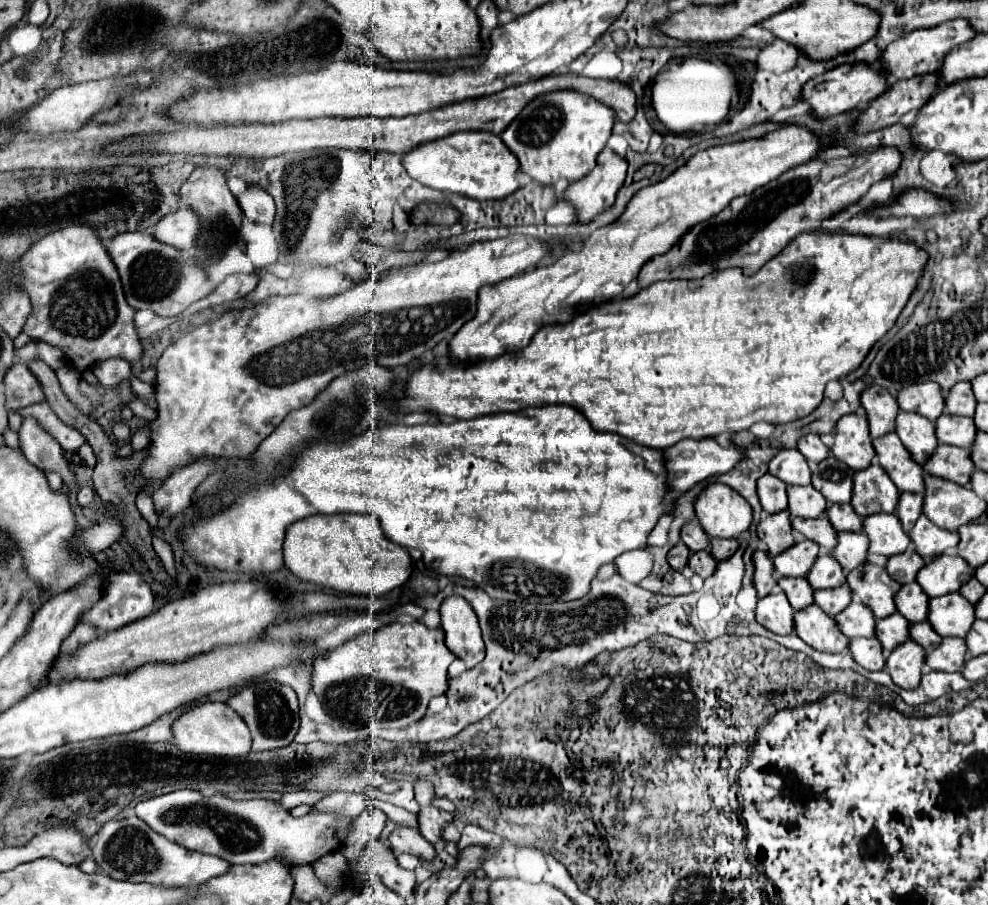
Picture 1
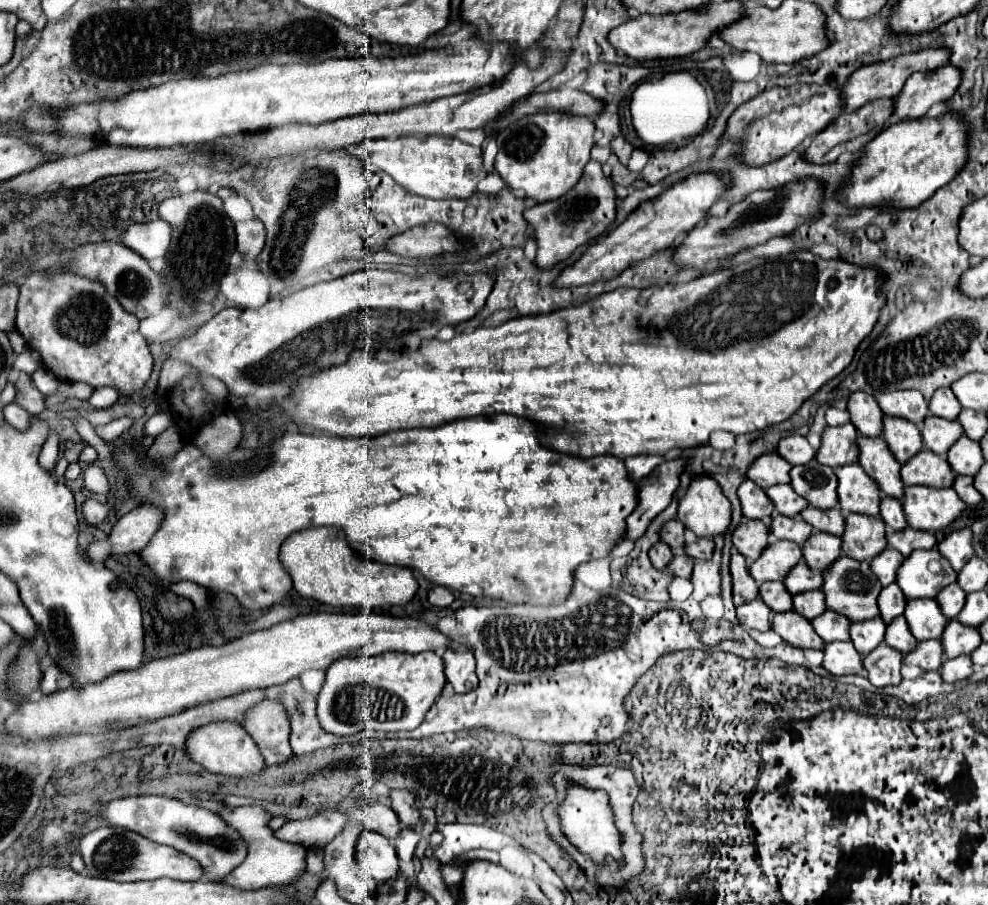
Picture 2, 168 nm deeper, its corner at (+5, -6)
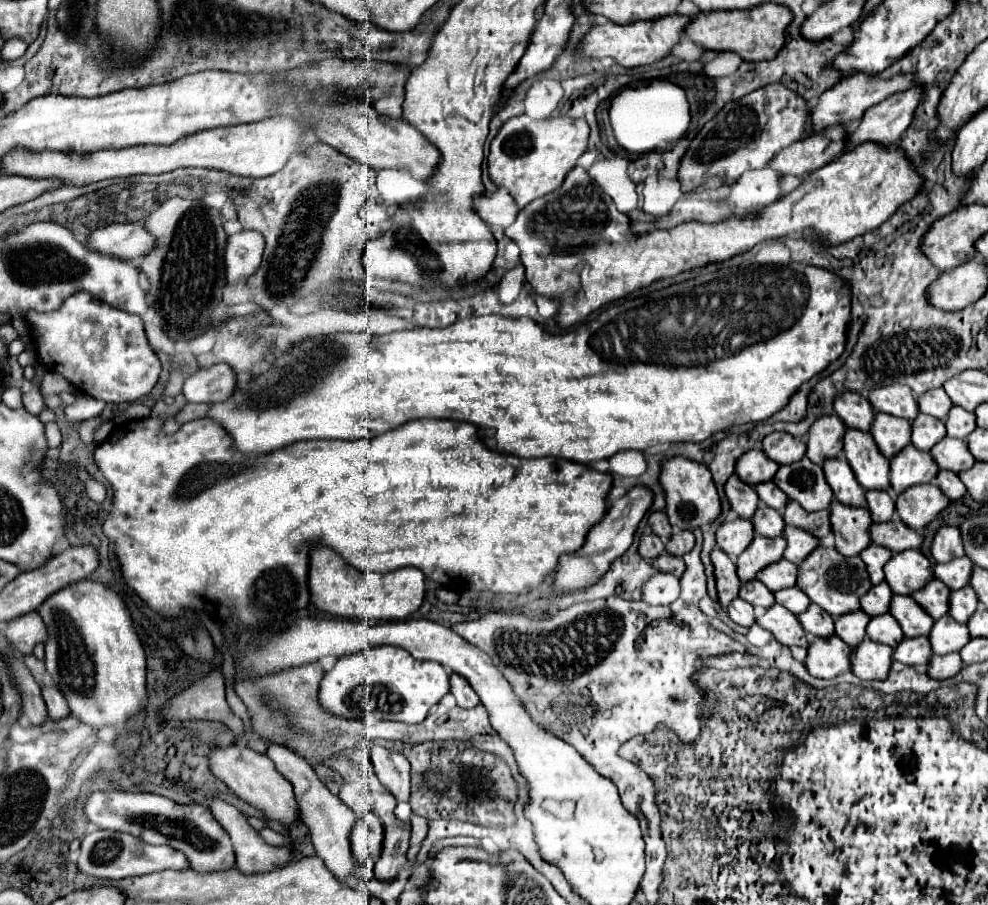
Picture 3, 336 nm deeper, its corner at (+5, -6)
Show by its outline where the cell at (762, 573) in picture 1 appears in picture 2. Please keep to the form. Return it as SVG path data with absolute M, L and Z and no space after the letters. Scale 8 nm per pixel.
M731 550L731 578L733 578L733 604L741 606L743 602L755 600L757 598L757 582L753 582L753 578L749 576L747 570L747 562L745 558L741 558L741 554L737 554L737 550Z

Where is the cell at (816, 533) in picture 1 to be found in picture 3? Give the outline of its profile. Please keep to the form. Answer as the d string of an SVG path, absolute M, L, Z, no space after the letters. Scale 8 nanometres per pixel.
M761 502L755 516L753 516L753 526L755 526L755 532L759 536L777 538L777 536L783 536L785 522L783 522L783 516L777 510L773 510L773 508L769 508Z

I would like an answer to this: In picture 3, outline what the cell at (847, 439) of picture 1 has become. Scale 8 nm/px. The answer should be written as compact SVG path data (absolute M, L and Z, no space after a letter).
M821 416L809 428L809 442L807 442L807 458L811 462L823 464L829 458L837 458L843 450L843 434L845 424L839 416Z

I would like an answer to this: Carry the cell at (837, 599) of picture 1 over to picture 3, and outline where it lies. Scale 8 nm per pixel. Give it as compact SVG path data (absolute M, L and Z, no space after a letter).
M797 586L775 592L775 600L777 600L777 604L785 606L785 608L787 608L789 612L793 612L795 616L803 614L803 612L809 608L809 604L811 604L809 598L805 598L805 594L803 594Z

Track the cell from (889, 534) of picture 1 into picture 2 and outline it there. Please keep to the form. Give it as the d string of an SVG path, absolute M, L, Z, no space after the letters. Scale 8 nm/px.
M845 514L845 534L841 540L845 556L855 560L871 560L887 546L885 524L879 516Z

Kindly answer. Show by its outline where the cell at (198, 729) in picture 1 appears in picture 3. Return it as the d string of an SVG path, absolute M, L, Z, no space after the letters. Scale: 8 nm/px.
M231 744L227 748L213 748L209 756L209 770L223 780L231 792L235 792L241 800L249 802L251 806L263 810L267 818L279 822L293 822L297 818L297 804L293 798L293 786L273 768L273 762L245 744Z

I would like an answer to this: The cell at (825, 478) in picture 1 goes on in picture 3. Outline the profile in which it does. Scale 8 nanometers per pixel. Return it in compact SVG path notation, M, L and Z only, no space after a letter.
M809 458L799 462L781 466L773 482L795 502L799 502L805 510L825 510L833 500L833 492L825 480L823 468L813 464Z

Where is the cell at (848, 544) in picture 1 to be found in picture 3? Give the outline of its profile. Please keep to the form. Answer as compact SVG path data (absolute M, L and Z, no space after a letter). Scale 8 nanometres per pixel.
M785 526L783 536L787 540L785 558L793 564L801 564L821 544L819 538L813 538L813 534L805 534L805 530L801 530L797 526Z

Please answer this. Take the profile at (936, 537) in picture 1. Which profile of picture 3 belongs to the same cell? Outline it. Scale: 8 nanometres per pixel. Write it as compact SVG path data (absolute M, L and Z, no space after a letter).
M893 516L889 522L883 524L873 524L869 532L875 544L889 548L893 554L909 548L921 548L923 544L923 534L905 526L899 516Z

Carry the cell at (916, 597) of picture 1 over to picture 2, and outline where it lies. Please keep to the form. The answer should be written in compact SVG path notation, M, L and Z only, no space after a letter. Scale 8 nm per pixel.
M889 584L881 590L879 598L877 598L877 606L879 606L879 616L883 618L885 624L889 624L895 616L901 616L905 610L905 602L907 598L901 594L897 584Z

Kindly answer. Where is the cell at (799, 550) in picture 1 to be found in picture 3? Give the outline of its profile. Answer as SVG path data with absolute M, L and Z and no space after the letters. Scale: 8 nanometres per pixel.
M755 536L753 544L737 558L737 574L741 582L749 582L767 568L769 564L775 564L783 558L785 552L785 538L763 538Z

